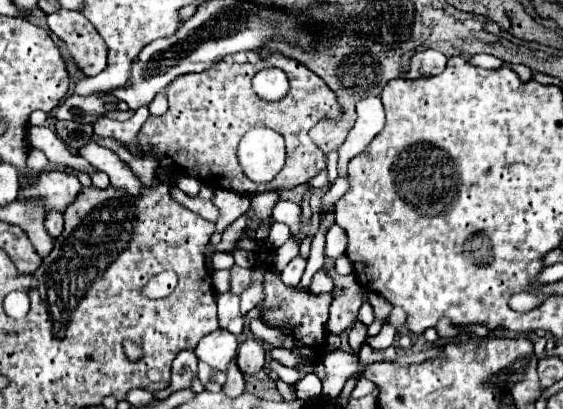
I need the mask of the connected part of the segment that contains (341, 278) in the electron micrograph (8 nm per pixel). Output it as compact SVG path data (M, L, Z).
M334 259L324 261L326 275L334 281L332 289L332 305L330 305L330 319L328 319L328 331L334 335L340 335L348 325L356 321L358 309L364 303L364 289L358 283L356 275L340 275L334 267Z

